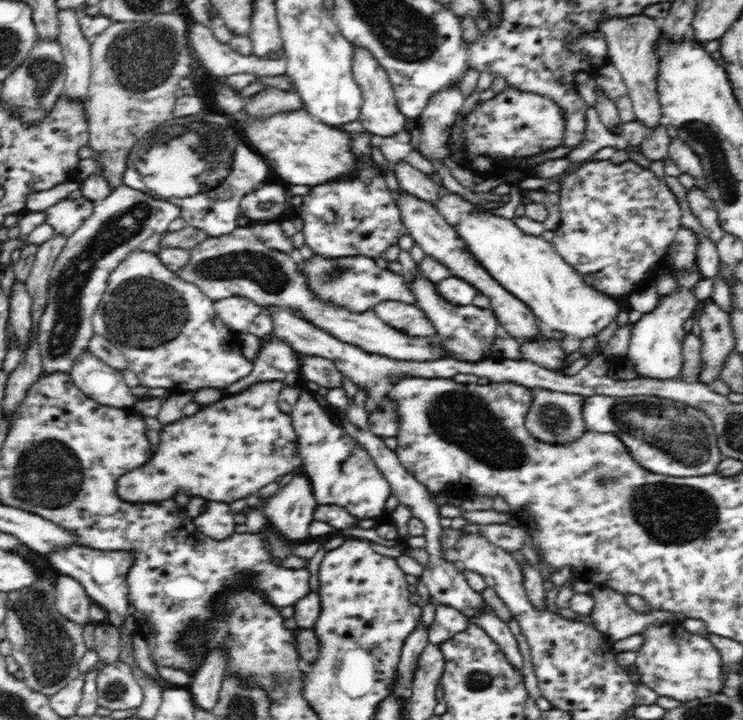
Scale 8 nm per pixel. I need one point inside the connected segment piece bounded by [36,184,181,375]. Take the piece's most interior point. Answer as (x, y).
(119, 224)

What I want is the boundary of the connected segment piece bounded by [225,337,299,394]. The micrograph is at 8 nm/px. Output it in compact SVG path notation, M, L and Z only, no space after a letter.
M278 337L272 338L262 346L257 357L253 360L253 369L248 376L234 382L225 393L244 392L251 384L259 382L283 381L296 378L299 370L298 353Z

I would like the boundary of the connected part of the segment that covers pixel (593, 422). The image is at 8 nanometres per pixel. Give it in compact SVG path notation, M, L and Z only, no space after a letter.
M590 396L585 398L582 416L588 431L612 433L622 439L632 457L646 470L657 475L684 478L706 476L716 472L725 458L717 445L717 436L709 416L694 407L656 396L612 397Z

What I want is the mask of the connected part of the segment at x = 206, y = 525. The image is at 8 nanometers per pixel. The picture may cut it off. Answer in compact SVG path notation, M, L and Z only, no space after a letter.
M206 501L202 512L193 518L193 523L200 533L212 541L222 541L235 534L236 523L227 502Z

